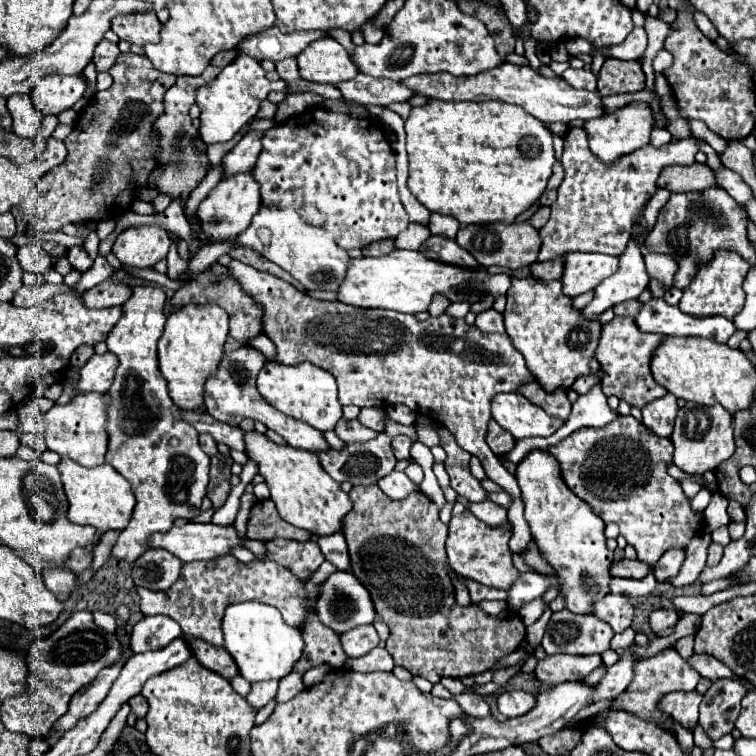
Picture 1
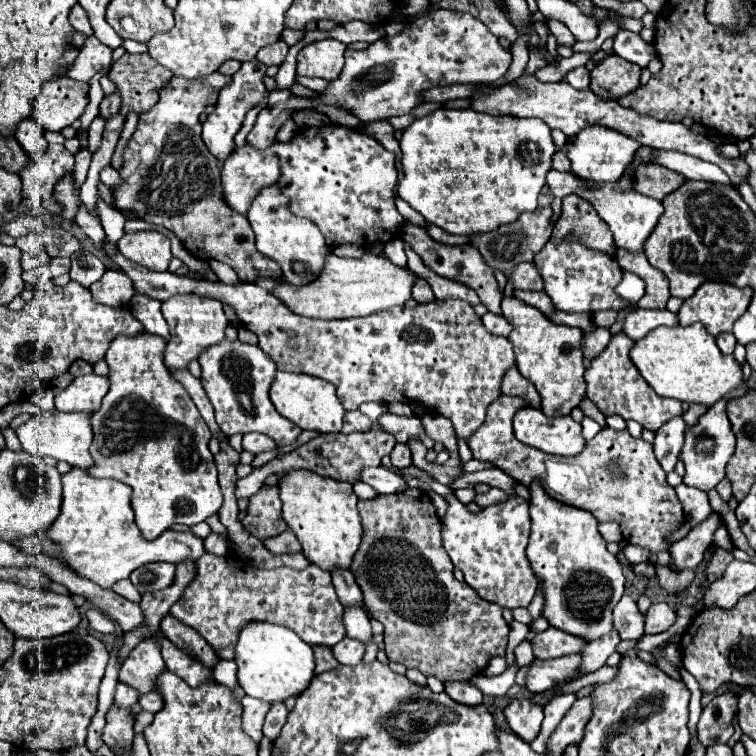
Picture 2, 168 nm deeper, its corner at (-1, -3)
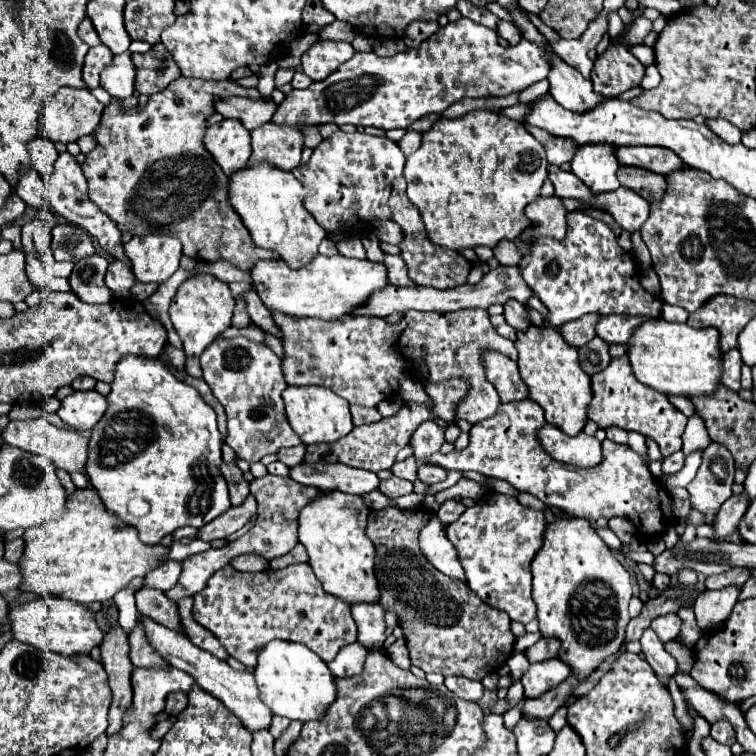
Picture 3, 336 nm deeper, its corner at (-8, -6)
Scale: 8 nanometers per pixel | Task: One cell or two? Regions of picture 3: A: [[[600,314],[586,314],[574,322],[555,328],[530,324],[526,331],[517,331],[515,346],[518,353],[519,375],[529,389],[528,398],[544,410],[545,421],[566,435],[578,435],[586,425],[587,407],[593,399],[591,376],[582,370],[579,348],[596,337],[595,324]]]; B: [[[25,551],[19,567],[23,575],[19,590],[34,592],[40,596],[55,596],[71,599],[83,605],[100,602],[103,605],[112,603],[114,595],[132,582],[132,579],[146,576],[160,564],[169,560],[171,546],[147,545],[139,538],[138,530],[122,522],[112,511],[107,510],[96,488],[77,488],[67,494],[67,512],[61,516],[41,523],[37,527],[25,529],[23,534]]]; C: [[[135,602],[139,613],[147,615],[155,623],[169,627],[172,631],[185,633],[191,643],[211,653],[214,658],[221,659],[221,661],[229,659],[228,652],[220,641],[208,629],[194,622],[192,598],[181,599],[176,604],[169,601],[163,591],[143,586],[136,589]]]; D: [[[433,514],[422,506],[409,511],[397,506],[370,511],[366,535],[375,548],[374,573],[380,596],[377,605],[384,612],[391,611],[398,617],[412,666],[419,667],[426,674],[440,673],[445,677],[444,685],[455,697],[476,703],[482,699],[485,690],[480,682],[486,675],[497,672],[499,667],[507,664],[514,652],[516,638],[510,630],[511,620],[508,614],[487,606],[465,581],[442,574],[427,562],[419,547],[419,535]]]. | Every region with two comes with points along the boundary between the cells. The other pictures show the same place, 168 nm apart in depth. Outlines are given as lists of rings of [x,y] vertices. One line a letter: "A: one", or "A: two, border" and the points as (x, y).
A: two, border (559, 328), (559, 332), (564, 340), (578, 348)
B: one
C: two, border (177, 603), (179, 619), (185, 632)
D: two, border (445, 678), (449, 675), (459, 675), (480, 681)

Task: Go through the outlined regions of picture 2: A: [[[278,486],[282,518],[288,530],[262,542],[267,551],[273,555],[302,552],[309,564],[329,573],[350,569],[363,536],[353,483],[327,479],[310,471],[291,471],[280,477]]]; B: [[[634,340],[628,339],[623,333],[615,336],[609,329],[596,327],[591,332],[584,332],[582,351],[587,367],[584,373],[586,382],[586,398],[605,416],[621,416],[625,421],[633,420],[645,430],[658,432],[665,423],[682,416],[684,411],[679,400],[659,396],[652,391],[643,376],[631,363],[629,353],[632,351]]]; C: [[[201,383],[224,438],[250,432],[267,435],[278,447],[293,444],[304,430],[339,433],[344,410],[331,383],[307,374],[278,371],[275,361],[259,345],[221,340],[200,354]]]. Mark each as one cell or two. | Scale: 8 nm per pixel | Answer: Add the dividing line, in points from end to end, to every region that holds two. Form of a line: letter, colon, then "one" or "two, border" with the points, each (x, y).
A: two, border (288, 529), (294, 533), (302, 551)
B: two, border (612, 336), (602, 351), (588, 363)
C: two, border (278, 371), (269, 388), (270, 401), (282, 415), (301, 431)

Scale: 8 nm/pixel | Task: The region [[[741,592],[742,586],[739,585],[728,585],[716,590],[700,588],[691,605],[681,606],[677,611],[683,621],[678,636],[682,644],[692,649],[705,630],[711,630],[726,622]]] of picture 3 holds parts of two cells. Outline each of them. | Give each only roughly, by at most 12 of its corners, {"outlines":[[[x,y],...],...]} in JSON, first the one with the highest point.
{"outlines":[[[742,586],[700,588],[691,601],[698,627],[726,622]],[[691,605],[681,606],[683,621],[678,637],[692,649],[704,631],[698,627]]]}

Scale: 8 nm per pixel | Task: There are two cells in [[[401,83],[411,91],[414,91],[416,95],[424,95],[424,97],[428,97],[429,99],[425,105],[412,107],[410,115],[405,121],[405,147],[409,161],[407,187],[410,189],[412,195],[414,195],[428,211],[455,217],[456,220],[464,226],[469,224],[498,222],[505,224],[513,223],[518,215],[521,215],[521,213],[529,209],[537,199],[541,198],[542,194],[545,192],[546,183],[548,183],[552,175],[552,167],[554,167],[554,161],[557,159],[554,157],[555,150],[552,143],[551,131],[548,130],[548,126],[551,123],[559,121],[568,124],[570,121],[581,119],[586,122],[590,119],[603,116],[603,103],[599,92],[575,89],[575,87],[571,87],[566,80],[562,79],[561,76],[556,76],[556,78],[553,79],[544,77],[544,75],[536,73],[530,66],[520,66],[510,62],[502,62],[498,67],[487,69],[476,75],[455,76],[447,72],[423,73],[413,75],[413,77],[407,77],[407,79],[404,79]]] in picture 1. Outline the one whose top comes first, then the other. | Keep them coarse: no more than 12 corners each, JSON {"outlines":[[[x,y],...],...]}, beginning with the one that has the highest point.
{"outlines":[[[502,62],[401,83],[428,99],[499,100],[546,126],[603,116],[599,92]],[[499,100],[405,121],[407,187],[461,225],[545,192],[551,131]]]}

